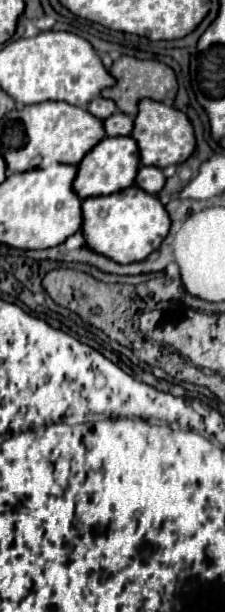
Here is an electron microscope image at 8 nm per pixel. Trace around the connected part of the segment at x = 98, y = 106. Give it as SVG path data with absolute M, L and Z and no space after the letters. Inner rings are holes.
M96 96L96 98L90 102L88 112L94 114L96 118L100 118L100 120L106 120L106 118L112 116L114 112L118 112L118 108L116 108L116 104L114 104L112 100L106 100L106 98L102 98L102 96Z

